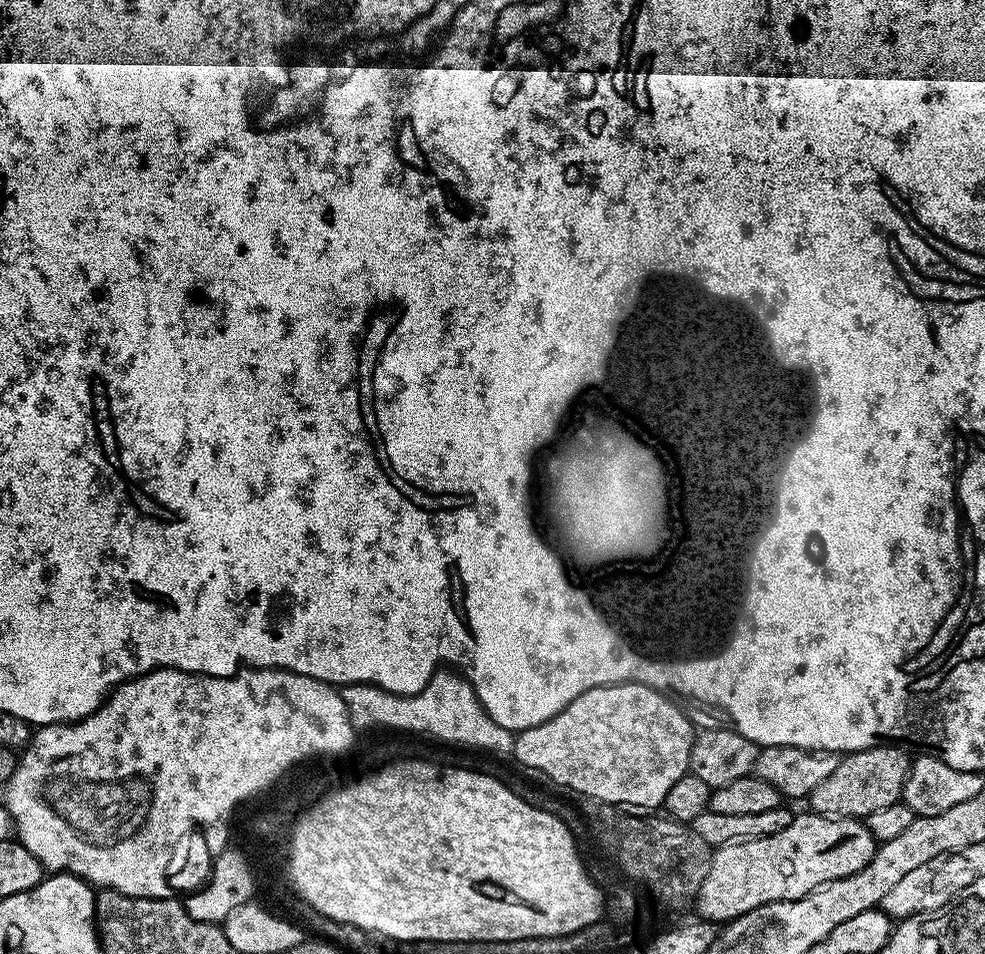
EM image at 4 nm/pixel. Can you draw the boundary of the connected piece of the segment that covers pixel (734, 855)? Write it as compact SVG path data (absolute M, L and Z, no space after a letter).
M804 810L801 816L800 813L793 815L790 826L786 826L786 830L778 830L778 834L719 845L711 853L708 872L698 886L694 905L696 904L697 910L700 911L697 913L705 920L713 922L736 920L758 906L766 906L770 902L797 900L826 882L858 874L858 870L862 870L862 866L866 866L866 862L874 858L877 847L878 841L870 834L863 819L850 816L820 816L817 812Z

